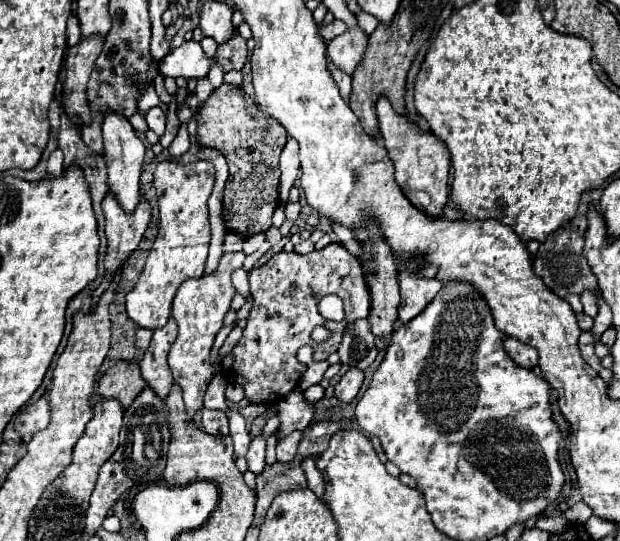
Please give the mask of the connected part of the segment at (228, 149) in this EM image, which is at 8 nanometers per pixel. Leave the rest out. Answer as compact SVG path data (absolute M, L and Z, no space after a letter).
M221 84L211 92L211 96L205 100L205 104L197 110L195 114L197 120L197 144L203 148L215 148L219 150L227 164L229 164L229 178L225 184L225 194L223 194L223 220L229 232L235 232L243 240L267 232L273 224L273 212L279 206L279 156L283 152L283 146L287 142L287 132L283 126L279 126L277 120L265 118L265 114L257 108L253 98L245 94L241 88L231 86L231 84Z

